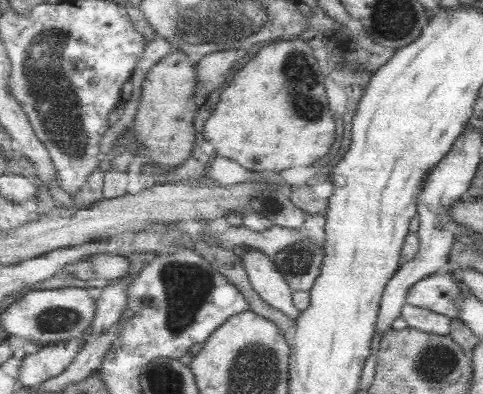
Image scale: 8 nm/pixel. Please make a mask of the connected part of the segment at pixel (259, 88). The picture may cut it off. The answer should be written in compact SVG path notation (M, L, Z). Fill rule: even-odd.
M278 41L264 45L242 71L232 77L230 87L222 93L220 103L206 123L206 143L214 145L216 157L228 157L250 171L286 171L292 167L310 167L330 155L336 141L336 119L328 103L326 71L314 57L314 47L304 41Z

